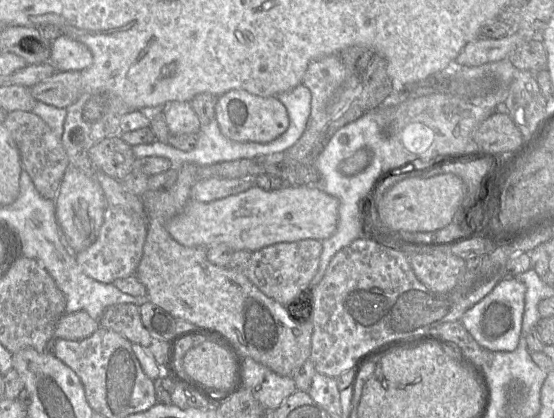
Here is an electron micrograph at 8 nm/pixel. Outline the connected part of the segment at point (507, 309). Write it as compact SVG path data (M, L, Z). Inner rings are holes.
M505 277L481 301L468 309L461 323L483 348L491 351L513 351L518 347L525 309L526 286L515 277Z

